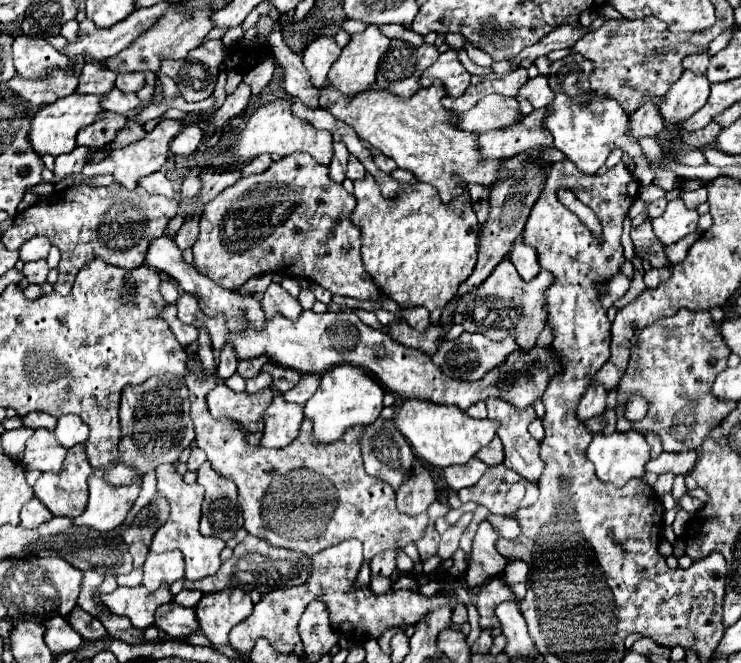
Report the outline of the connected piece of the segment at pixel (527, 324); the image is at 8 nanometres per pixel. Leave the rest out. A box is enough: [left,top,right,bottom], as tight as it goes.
[440,258,554,350]

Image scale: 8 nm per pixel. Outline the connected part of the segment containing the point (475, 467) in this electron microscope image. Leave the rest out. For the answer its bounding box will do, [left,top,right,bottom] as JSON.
[444,458,486,490]

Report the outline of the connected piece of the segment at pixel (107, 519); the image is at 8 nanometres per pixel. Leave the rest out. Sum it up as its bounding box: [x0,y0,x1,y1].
[74,468,142,532]

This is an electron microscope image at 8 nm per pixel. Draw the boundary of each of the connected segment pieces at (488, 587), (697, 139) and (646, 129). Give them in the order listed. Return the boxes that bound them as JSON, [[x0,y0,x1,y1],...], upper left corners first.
[[476,576,508,636],[680,122,722,148],[630,94,664,138]]

